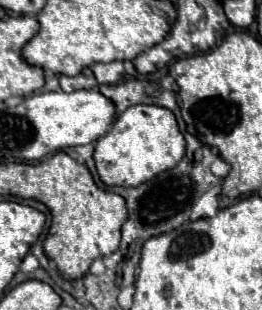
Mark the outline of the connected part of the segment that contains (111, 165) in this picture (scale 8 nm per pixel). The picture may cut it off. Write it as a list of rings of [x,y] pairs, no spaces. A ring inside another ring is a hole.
[[[135,104],[117,116],[111,130],[97,140],[95,166],[107,186],[139,186],[157,174],[173,168],[185,154],[185,138],[169,108]]]

